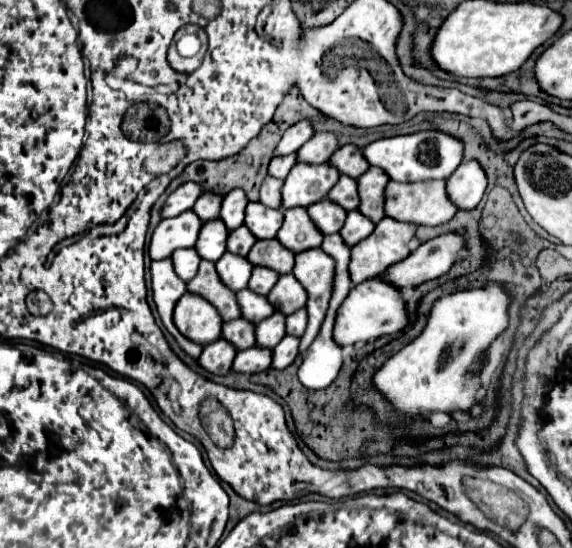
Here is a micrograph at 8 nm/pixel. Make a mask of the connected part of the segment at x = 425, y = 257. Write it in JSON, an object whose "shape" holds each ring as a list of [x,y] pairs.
{"shape":[[[446,232],[440,234],[424,244],[420,244],[418,250],[414,250],[408,258],[392,264],[384,278],[392,282],[394,286],[406,288],[406,286],[418,286],[426,280],[440,278],[448,274],[448,270],[458,260],[460,252],[466,250],[466,236],[460,232]]]}

